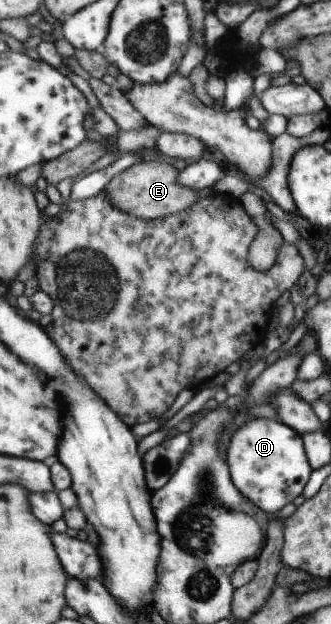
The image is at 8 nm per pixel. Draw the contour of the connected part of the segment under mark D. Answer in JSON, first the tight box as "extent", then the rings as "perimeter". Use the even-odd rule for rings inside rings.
{"extent":[224,416,310,516],"perimeter":[[[252,416],[238,426],[228,440],[224,460],[233,485],[267,516],[276,514],[282,506],[292,502],[305,488],[310,476],[310,465],[298,435],[289,425],[274,418]]]}

